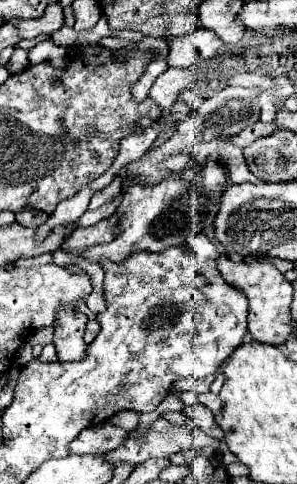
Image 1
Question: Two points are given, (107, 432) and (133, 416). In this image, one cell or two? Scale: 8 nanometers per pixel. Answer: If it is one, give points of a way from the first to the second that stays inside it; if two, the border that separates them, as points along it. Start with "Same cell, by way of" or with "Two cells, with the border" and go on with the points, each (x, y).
Two cells, with the border (110, 420), (110, 422), (113, 423), (113, 425), (122, 427), (124, 430), (130, 432)

